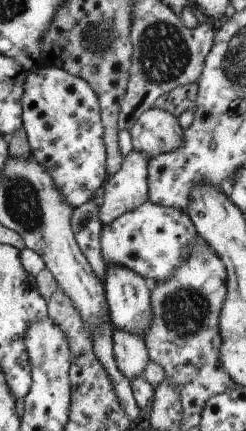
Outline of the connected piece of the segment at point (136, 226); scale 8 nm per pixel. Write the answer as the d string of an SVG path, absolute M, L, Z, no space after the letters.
M148 200L120 215L112 224L103 225L101 253L106 266L110 263L125 266L154 285L173 277L181 260L188 256L189 244L196 236L197 230L186 211Z

